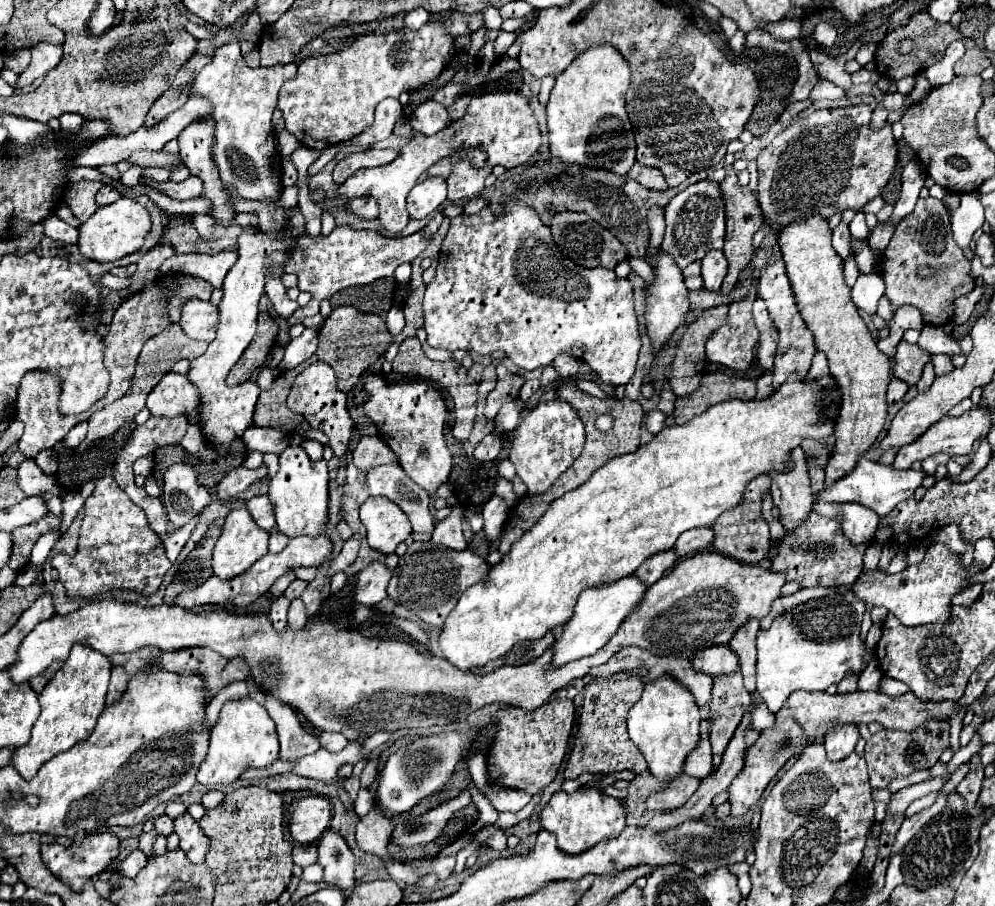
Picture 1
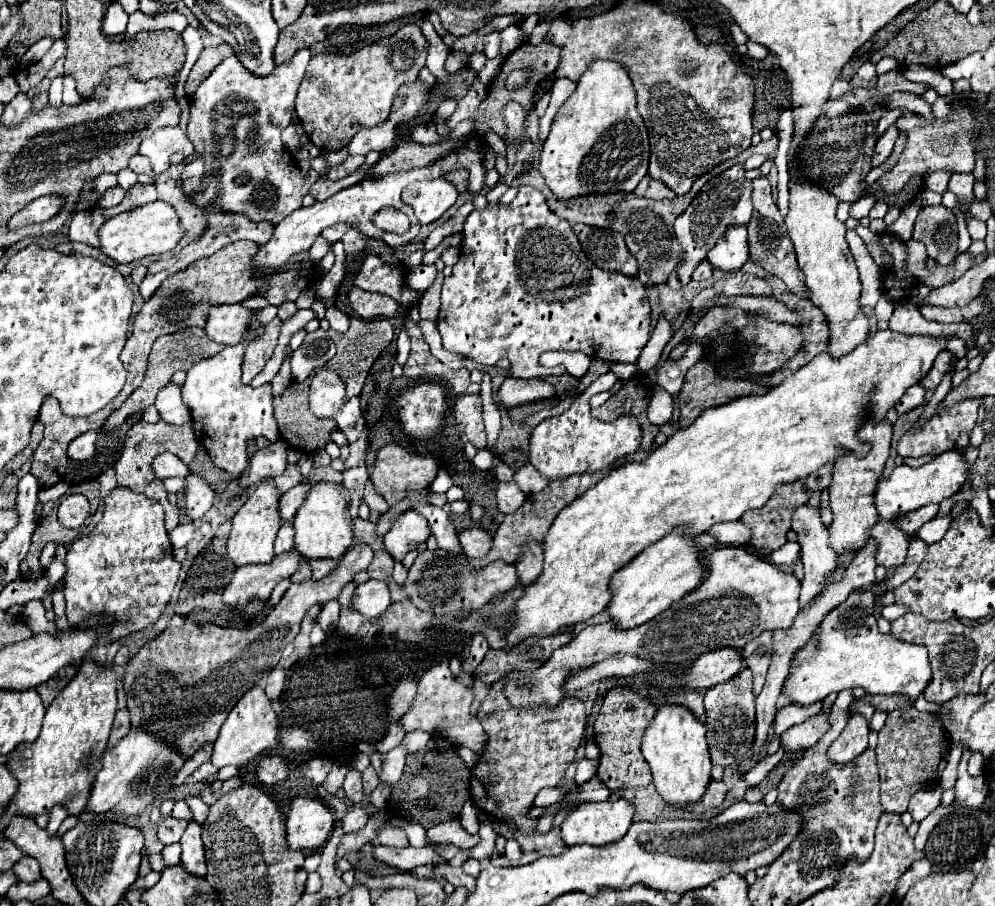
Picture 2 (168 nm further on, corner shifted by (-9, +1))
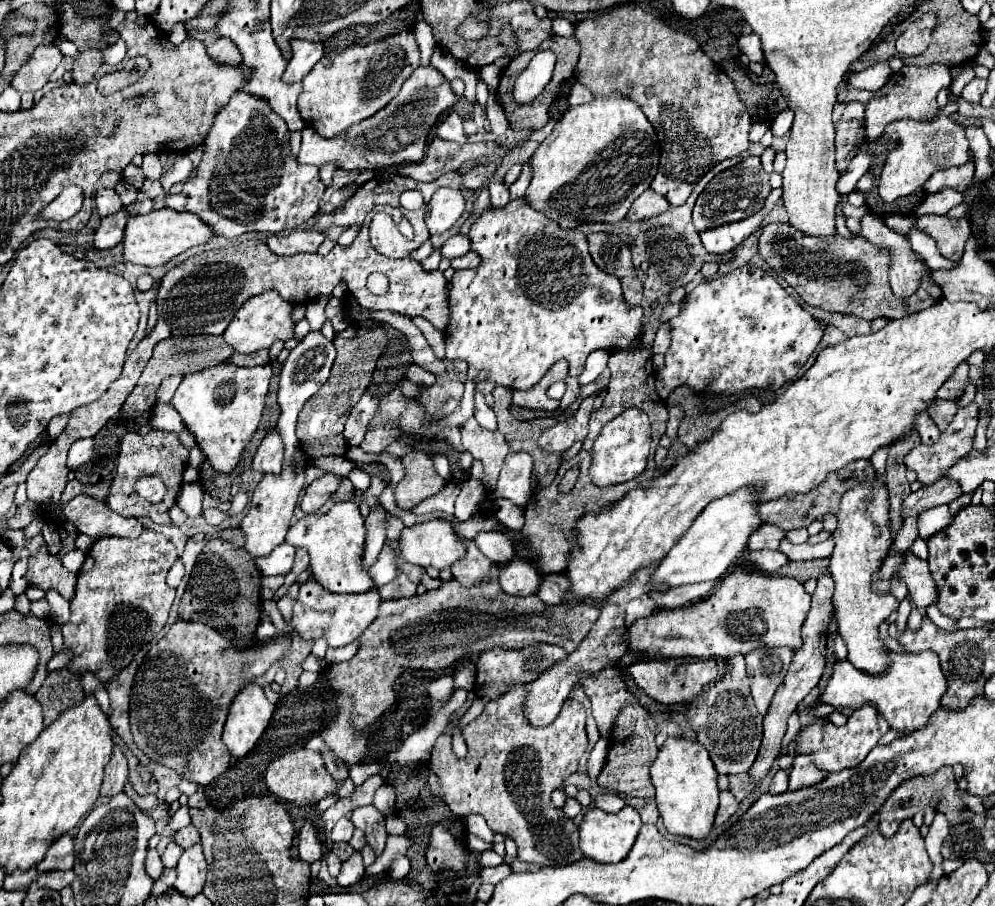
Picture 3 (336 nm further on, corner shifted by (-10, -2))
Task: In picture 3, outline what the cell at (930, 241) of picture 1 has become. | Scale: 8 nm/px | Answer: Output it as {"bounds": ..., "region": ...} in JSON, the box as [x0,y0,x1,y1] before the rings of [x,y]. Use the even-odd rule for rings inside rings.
{"bounds":[917,216,971,260],"region":[[[921,216],[917,218],[917,228],[935,238],[941,256],[947,260],[961,260],[965,242],[971,236],[967,218],[949,220],[947,216]]]}

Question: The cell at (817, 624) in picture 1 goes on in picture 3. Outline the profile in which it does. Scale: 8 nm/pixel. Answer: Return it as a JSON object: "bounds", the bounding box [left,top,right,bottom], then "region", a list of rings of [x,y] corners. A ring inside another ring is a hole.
{"bounds":[823,652,947,736],"region":[[[921,652],[921,654],[895,654],[889,656],[891,668],[881,676],[871,676],[857,670],[851,662],[837,662],[833,666],[833,674],[823,688],[823,702],[835,708],[851,708],[857,710],[863,704],[875,704],[877,712],[887,720],[891,730],[899,736],[907,736],[927,726],[933,712],[941,708],[943,692],[947,692],[947,680],[941,672],[939,658],[935,652]]]}

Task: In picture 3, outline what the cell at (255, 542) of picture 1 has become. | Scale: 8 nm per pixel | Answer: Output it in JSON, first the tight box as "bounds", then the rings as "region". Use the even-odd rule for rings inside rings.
{"bounds":[241,458,307,556],"region":[[[303,458],[303,464],[291,464],[285,462],[283,470],[279,474],[265,474],[263,480],[259,482],[257,490],[253,492],[251,498],[251,508],[247,516],[241,522],[241,530],[245,532],[245,550],[253,556],[269,556],[275,546],[279,546],[285,540],[285,534],[289,530],[289,520],[293,516],[293,510],[297,506],[299,494],[305,486],[305,468],[307,468],[307,458]]]}

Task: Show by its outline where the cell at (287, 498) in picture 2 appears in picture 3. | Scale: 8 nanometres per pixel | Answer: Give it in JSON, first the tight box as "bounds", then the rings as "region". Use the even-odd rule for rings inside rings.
{"bounds":[301,474,343,514],"region":[[[325,474],[323,478],[313,480],[305,490],[305,496],[301,500],[301,510],[305,514],[317,512],[331,498],[331,494],[335,494],[335,490],[339,488],[341,480],[343,478],[337,476],[337,474]]]}

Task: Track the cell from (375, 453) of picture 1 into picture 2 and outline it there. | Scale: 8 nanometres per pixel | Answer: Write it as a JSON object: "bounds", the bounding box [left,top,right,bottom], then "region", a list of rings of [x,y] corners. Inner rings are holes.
{"bounds":[370,445,438,505],"region":[[[384,445],[376,453],[370,481],[388,505],[396,505],[406,489],[428,487],[438,473],[432,457],[408,453],[398,445]]]}

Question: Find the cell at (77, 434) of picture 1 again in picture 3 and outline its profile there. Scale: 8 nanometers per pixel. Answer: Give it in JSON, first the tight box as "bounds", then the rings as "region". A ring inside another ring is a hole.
{"bounds":[67,438,95,470],"region":[[[83,438],[83,440],[77,440],[71,448],[69,448],[69,456],[67,456],[67,466],[71,470],[87,464],[87,462],[93,462],[95,460],[95,452],[93,452],[93,440],[91,438]]]}

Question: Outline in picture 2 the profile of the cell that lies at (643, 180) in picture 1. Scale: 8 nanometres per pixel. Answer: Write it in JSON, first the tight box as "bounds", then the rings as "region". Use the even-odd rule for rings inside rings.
{"bounds":[634,175,676,199],"region":[[[648,175],[640,181],[640,185],[634,189],[634,193],[638,197],[650,197],[650,199],[674,199],[676,197],[676,193],[668,185],[662,185],[662,181],[654,181]]]}

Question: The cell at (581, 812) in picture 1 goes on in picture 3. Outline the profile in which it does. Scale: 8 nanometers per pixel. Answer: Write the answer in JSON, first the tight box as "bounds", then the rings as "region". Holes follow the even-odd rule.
{"bounds":[579,806,641,864],"region":[[[625,806],[617,814],[609,814],[609,812],[603,812],[599,808],[593,808],[583,816],[583,822],[579,826],[579,830],[581,830],[581,840],[579,840],[581,852],[595,862],[617,864],[619,860],[627,858],[627,852],[631,852],[631,844],[635,844],[635,836],[639,834],[639,828],[641,828],[639,812],[631,806]]]}

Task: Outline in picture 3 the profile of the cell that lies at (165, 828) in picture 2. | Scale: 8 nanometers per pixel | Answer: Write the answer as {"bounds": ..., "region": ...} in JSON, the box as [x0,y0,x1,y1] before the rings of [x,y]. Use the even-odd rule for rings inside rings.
{"bounds":[175,824,201,848],"region":[[[193,824],[181,828],[181,830],[175,834],[175,844],[181,846],[181,848],[189,848],[191,844],[201,844],[199,830],[197,830]]]}

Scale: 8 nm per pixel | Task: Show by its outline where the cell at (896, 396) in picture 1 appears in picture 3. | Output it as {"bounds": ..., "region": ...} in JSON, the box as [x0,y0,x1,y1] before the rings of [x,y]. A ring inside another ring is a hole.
{"bounds":[917,412,939,444],"region":[[[925,412],[917,416],[917,430],[919,430],[921,442],[925,442],[925,444],[933,444],[935,440],[939,440],[939,428],[935,426],[935,422]]]}

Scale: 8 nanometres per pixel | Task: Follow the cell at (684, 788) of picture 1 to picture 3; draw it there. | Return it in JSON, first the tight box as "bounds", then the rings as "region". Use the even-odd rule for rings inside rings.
{"bounds":[715,790,739,826],"region":[[[729,790],[721,792],[721,804],[715,816],[715,826],[723,826],[737,812],[737,808],[739,808],[739,802],[735,800],[735,796]]]}

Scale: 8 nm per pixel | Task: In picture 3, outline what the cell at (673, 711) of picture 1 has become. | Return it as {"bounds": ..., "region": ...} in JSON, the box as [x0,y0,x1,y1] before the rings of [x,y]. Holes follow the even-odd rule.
{"bounds":[651,738,719,840],"region":[[[667,738],[659,750],[655,764],[651,766],[651,780],[657,790],[657,808],[669,834],[703,840],[713,830],[715,812],[719,808],[717,770],[703,746],[697,740]]]}

